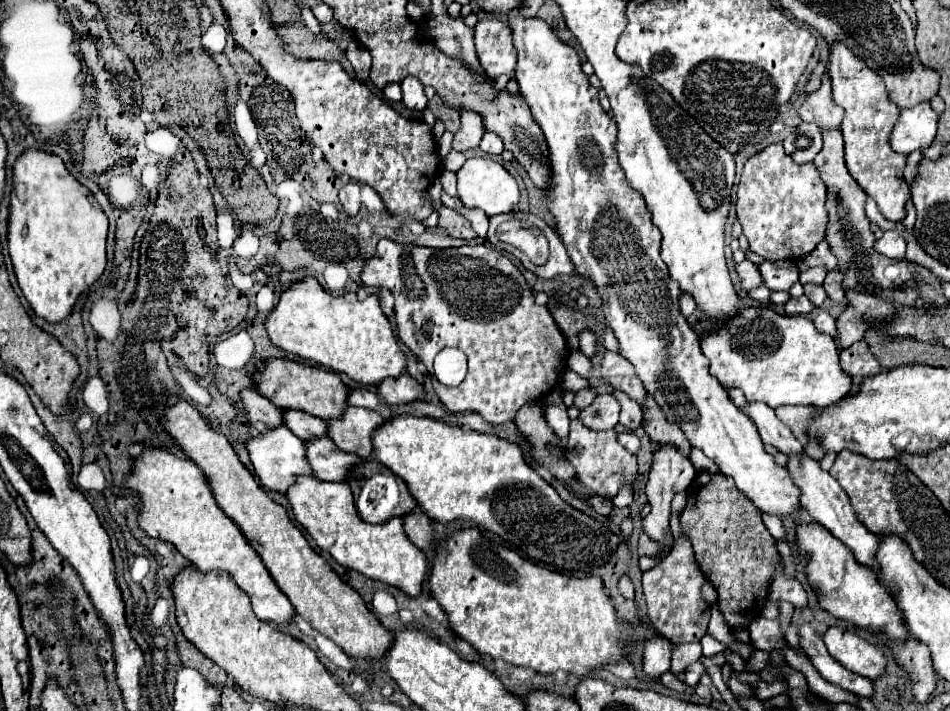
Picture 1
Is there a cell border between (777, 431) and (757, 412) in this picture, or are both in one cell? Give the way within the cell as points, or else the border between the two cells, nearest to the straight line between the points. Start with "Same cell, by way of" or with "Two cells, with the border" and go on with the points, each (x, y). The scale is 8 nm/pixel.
Same cell, by way of (767, 423)

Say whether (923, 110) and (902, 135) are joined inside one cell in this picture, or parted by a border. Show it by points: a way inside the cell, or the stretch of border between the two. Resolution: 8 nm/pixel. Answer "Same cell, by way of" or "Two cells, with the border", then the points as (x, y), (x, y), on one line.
Same cell, by way of (917, 126)

